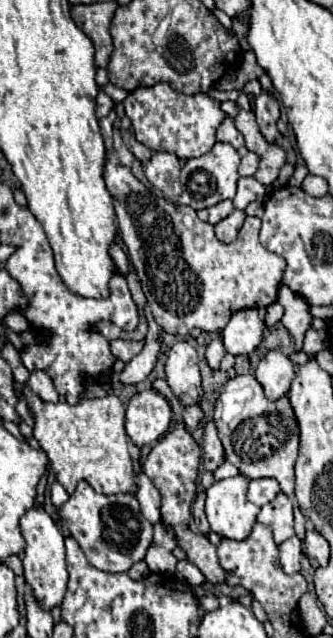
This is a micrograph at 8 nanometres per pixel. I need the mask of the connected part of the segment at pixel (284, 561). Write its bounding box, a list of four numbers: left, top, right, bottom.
[280,536,302,574]

